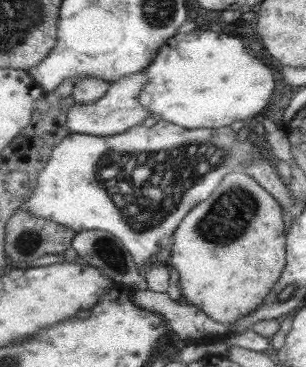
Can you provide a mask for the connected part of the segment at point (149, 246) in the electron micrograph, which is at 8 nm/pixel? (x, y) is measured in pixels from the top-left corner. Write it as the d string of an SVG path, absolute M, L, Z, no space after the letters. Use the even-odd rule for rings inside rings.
M162 119L156 121L152 127L138 124L117 135L92 136L70 132L55 146L48 165L38 177L38 187L28 199L25 208L35 217L71 228L75 234L80 230L104 230L112 234L124 245L137 270L144 273L148 269L150 256L154 256L160 248L171 242L172 232L180 224L182 216L196 202L206 200L210 190L218 186L224 174L240 170L244 164L250 164L250 161L260 160L261 147L260 143L250 143L246 140L238 142L236 134L234 131L230 132L228 126L187 129ZM134 152L148 152L150 158L134 158ZM138 166L150 170L148 180L138 180L136 174L132 176Z

